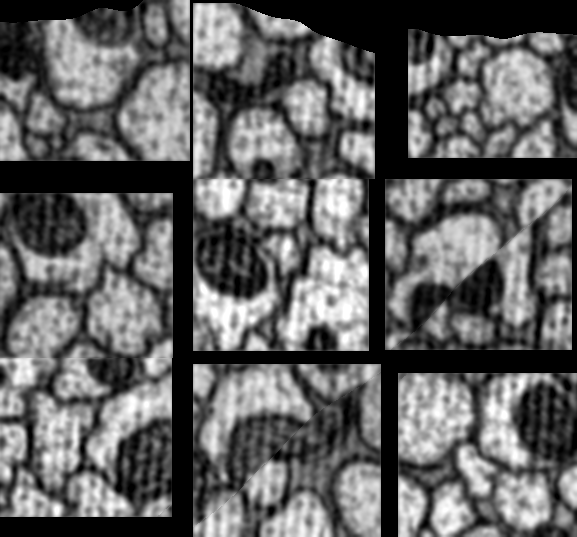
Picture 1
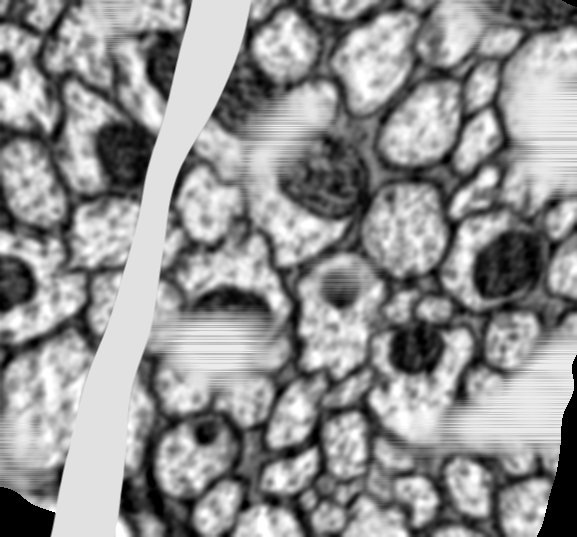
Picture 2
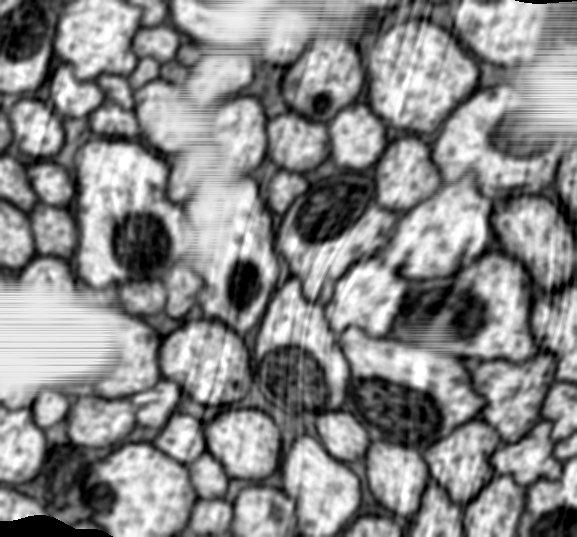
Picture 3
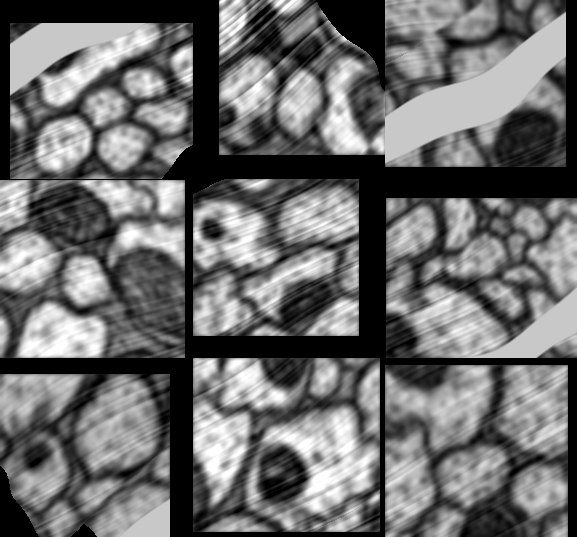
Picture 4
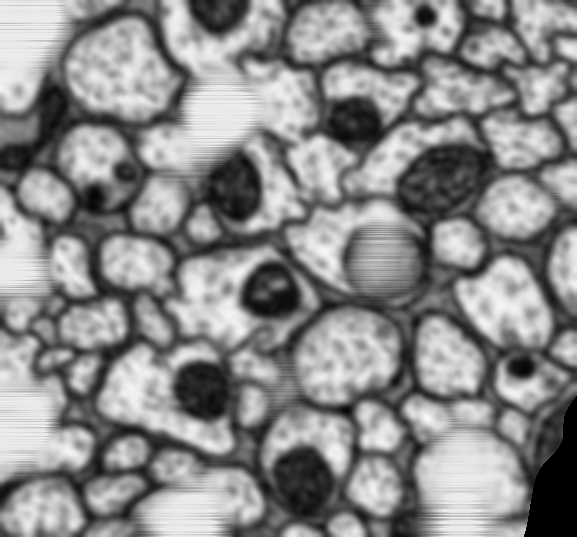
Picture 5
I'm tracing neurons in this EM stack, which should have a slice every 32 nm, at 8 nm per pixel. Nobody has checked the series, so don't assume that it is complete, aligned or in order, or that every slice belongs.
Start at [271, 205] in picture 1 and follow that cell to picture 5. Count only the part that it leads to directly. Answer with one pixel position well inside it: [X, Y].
[161, 210]

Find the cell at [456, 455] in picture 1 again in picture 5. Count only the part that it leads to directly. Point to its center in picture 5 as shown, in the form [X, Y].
[379, 429]

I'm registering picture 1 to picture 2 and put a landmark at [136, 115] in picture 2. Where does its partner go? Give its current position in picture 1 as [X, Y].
[116, 399]

